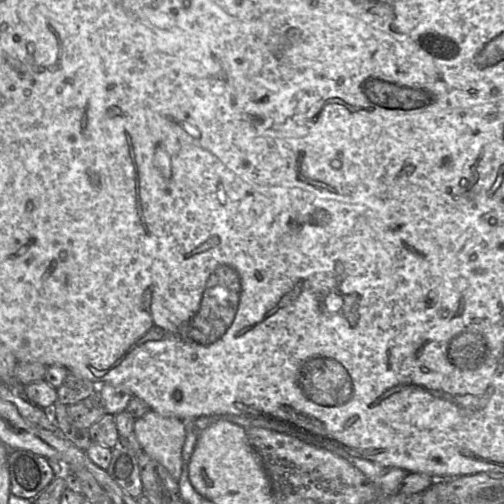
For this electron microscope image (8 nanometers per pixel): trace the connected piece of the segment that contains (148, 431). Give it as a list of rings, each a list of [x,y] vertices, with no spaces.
[[[150,409],[135,420],[134,432],[142,451],[164,466],[173,479],[178,481],[182,471],[182,448],[186,437],[182,420],[162,416]]]

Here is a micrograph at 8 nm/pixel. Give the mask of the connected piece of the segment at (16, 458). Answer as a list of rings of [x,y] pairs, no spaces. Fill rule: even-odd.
[[[11,450],[8,455],[11,494],[34,500],[55,478],[48,460],[26,450]]]

